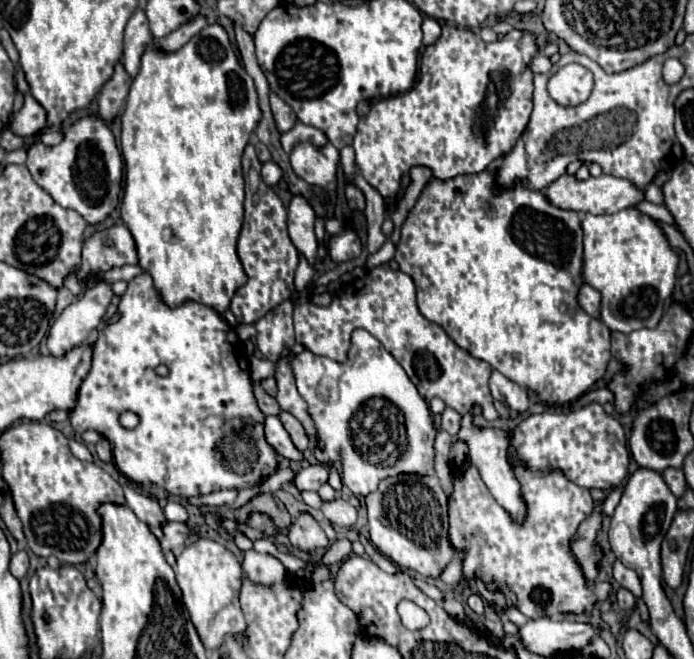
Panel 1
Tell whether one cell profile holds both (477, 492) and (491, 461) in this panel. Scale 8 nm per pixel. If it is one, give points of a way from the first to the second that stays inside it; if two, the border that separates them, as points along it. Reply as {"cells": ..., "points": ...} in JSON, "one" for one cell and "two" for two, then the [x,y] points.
{"cells":"two","points":[[468,463],[472,463],[478,469],[483,483],[490,490],[490,494],[494,496],[496,502],[503,506],[504,510],[510,515]]}

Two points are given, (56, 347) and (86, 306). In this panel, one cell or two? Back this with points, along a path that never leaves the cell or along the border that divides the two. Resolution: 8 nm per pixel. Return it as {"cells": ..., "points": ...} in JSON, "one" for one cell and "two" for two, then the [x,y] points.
{"cells":"one","points":[[64,324]]}

